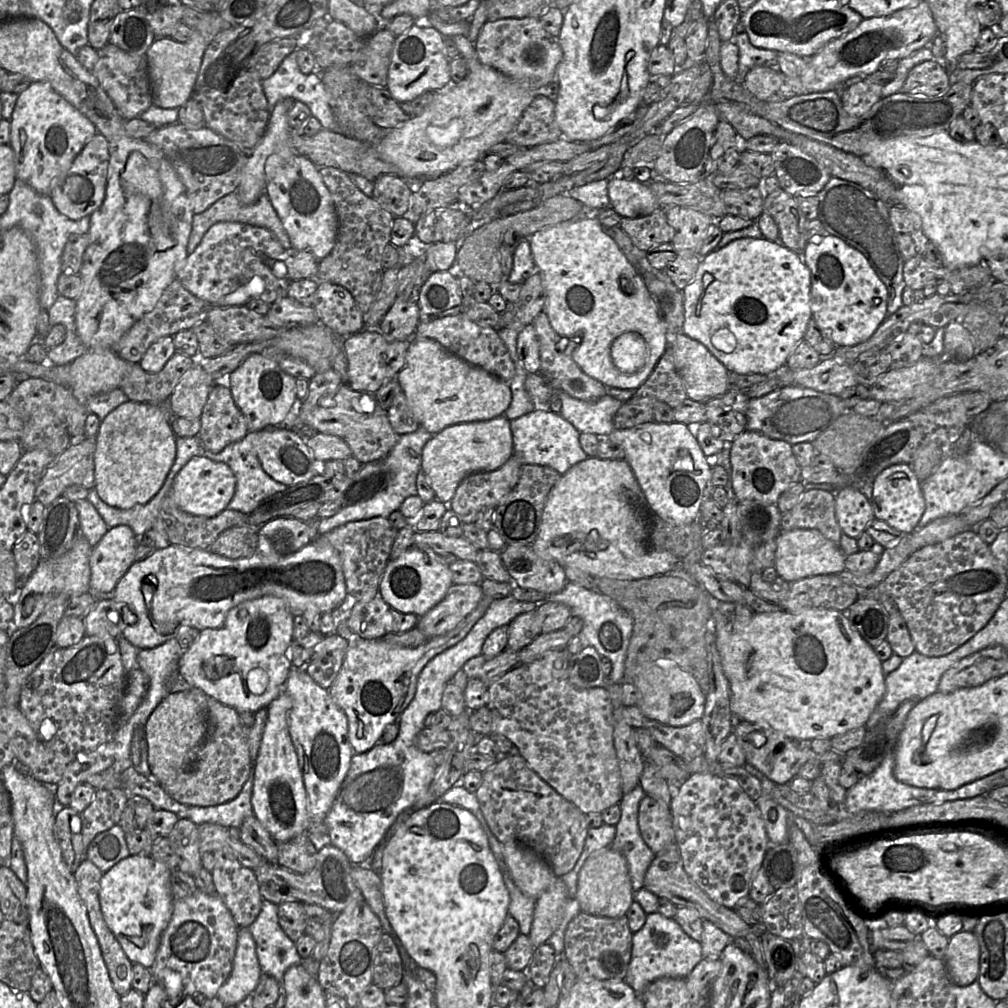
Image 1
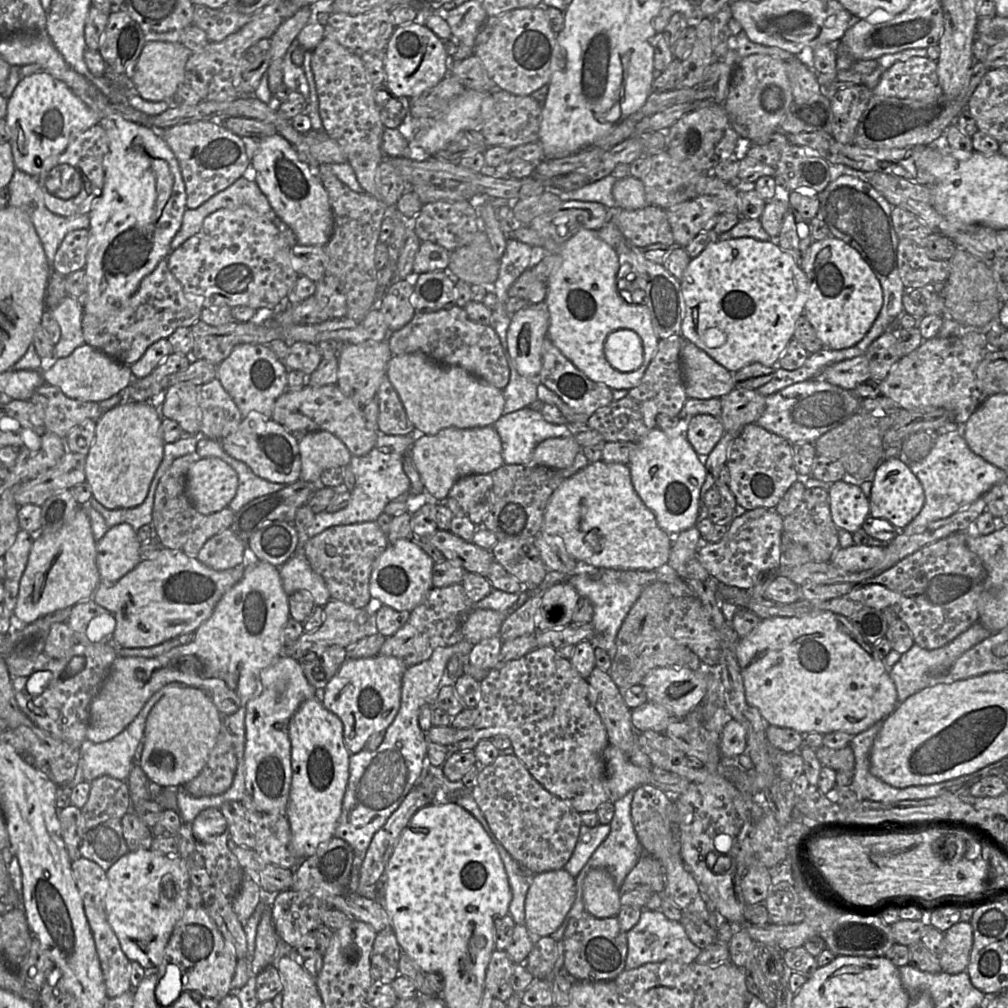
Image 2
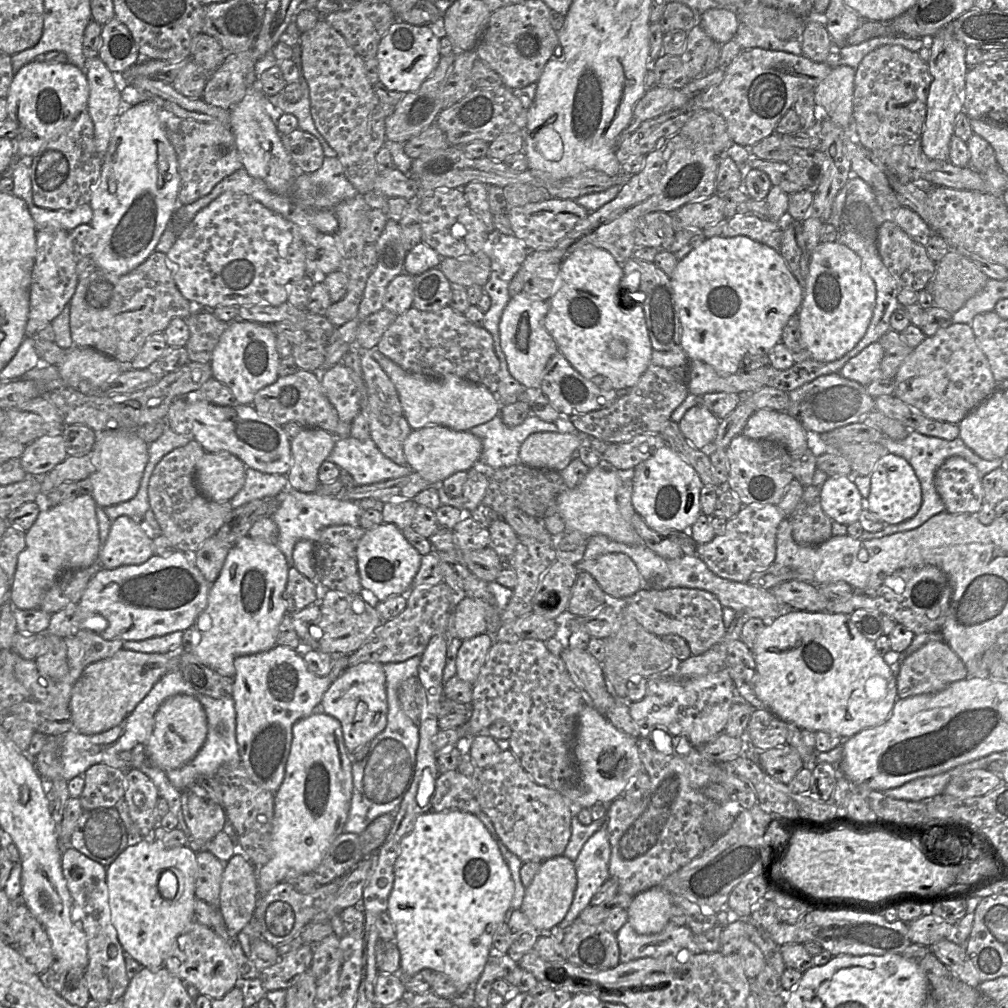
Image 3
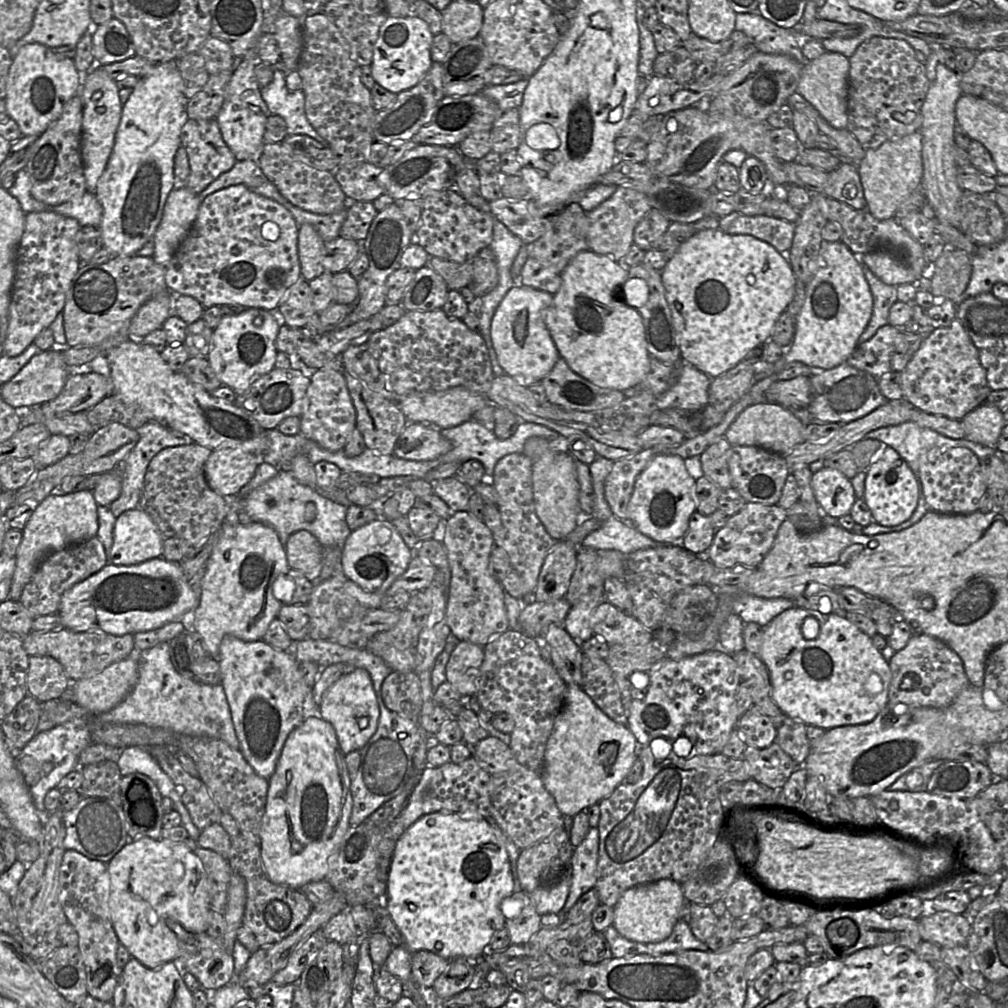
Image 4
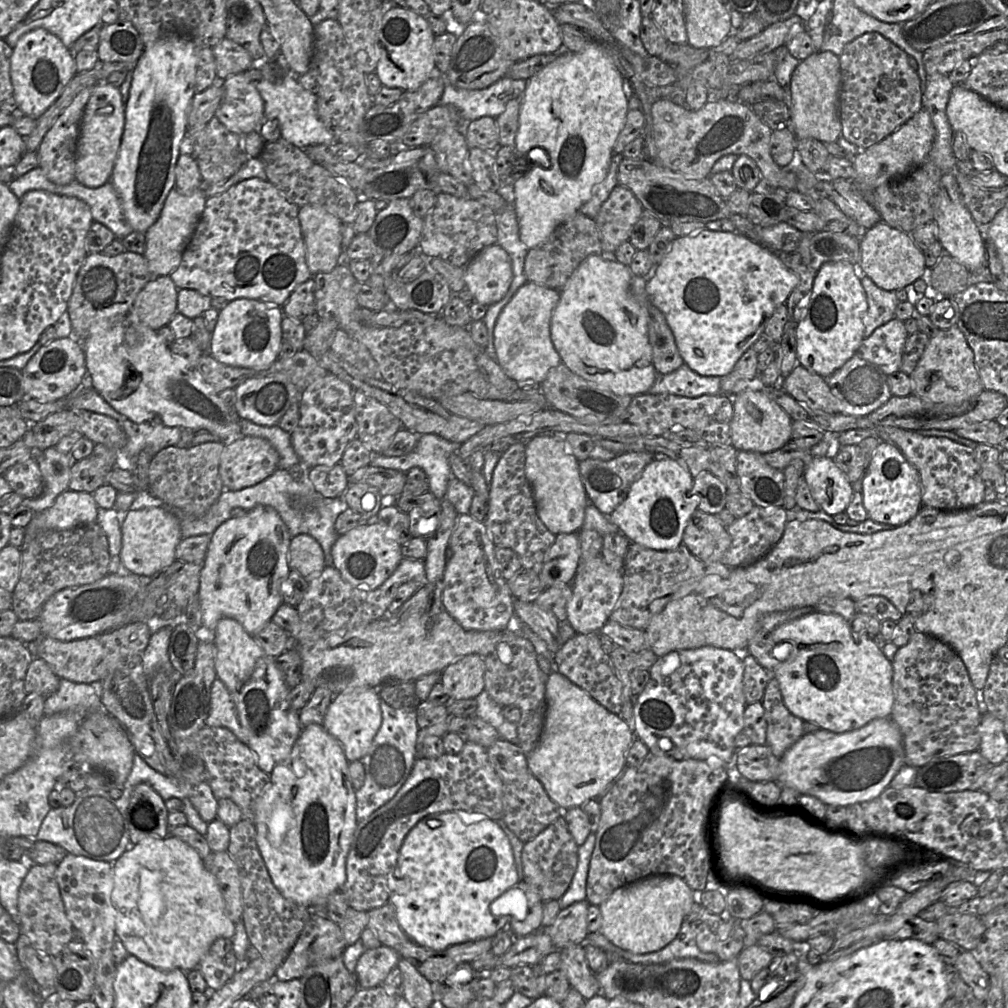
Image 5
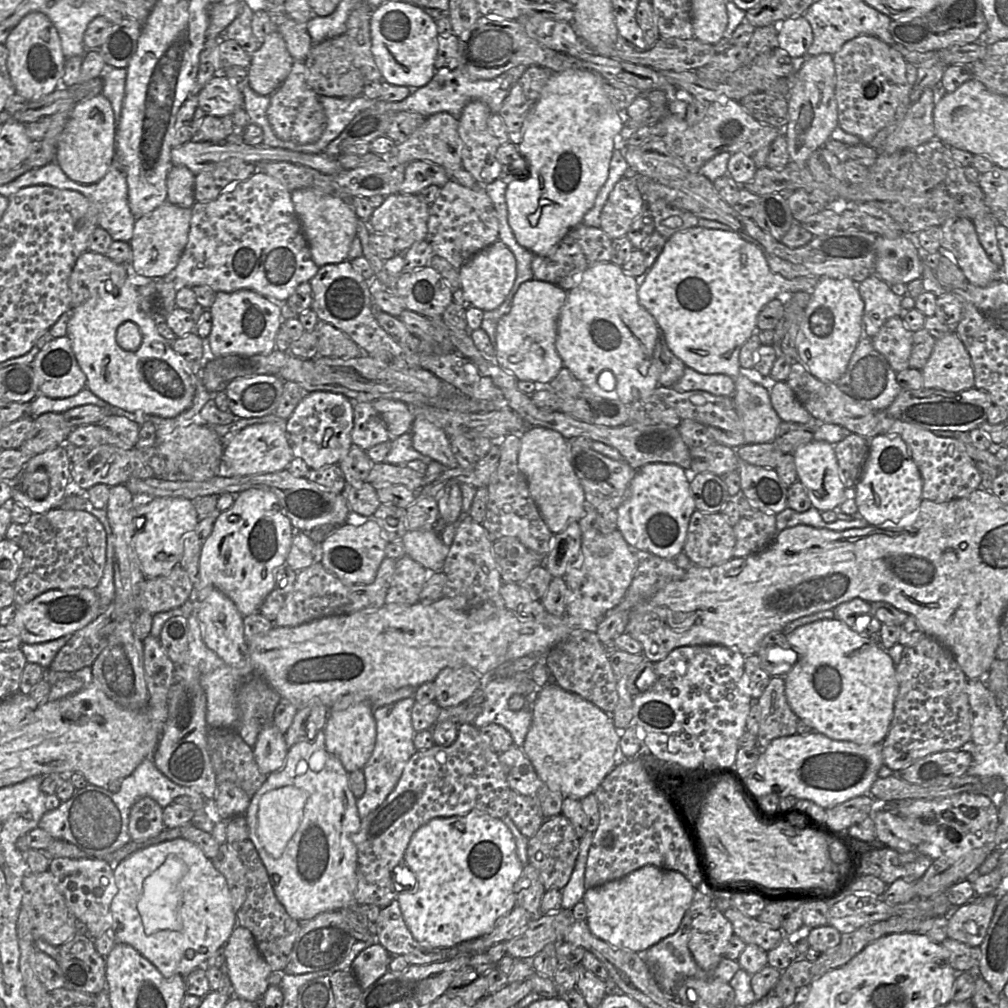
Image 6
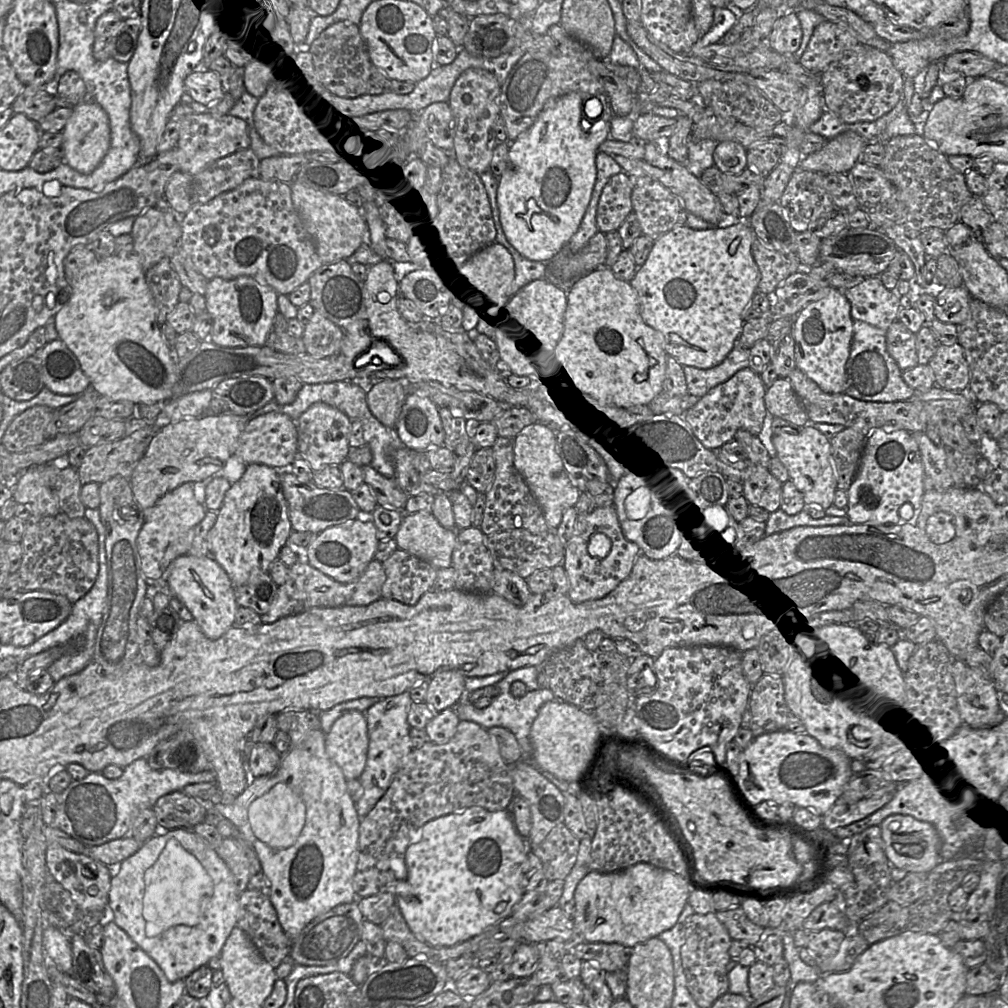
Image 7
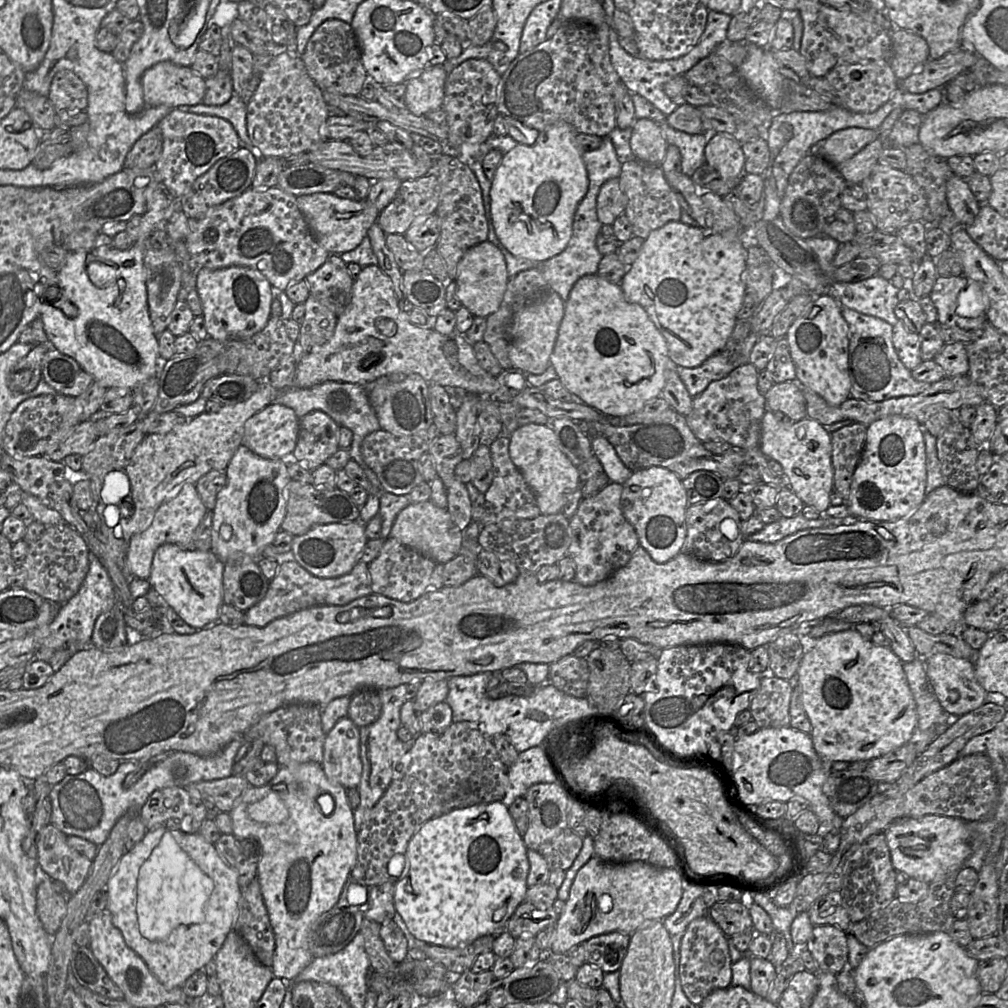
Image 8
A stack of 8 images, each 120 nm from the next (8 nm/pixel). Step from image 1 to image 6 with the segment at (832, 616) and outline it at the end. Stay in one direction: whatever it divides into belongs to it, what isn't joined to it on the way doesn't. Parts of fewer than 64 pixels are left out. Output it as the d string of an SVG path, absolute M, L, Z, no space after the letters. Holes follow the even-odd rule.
M836 618L819 620L804 625L789 633L786 638L788 643L791 645L791 648L797 652L798 660L791 670L784 676L785 693L791 709L799 719L804 720L807 724L812 726L814 728L814 732L821 733L833 740L850 741L859 745L881 744L889 731L894 716L895 701L899 691L896 665L887 653L887 650L882 648L882 646L876 645L869 636L859 634L847 624Z

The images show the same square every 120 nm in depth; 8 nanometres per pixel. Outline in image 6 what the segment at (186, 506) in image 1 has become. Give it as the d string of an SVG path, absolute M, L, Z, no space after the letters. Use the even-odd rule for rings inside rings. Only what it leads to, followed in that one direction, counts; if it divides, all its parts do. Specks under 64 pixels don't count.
M274 422L248 425L226 441L218 475L248 476L273 473L287 469L293 459L285 427Z

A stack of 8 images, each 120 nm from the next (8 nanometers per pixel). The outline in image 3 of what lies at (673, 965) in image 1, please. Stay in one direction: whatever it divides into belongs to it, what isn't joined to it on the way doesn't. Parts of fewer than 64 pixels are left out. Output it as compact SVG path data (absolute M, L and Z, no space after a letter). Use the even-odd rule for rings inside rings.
M627 921L616 933L619 945L620 963L645 957L665 957L677 955L679 961L685 961L683 954L700 954L701 947L695 940L694 933L686 926L679 926L671 921L656 934L641 935L635 932Z

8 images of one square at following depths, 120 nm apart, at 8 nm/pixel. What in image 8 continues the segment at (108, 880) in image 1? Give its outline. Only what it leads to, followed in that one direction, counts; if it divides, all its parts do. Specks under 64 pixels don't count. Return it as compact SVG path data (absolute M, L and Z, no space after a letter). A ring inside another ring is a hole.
M158 827L148 830L138 844L123 854L116 870L108 881L107 892L107 909L112 915L113 925L121 931L127 946L144 960L150 972L158 981L167 989L174 989L181 988L196 971L204 970L205 965L215 958L227 935L234 930L241 887L238 883L238 872L222 859L215 844L206 840L200 833L185 833L180 830L168 830L165 827Z

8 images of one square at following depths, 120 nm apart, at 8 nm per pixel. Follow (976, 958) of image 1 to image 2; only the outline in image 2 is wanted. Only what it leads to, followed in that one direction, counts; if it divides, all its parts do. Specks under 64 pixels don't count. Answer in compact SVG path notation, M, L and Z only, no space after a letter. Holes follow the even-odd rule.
M960 921L944 932L944 949L939 957L943 972L958 974L967 969L973 944L970 922Z

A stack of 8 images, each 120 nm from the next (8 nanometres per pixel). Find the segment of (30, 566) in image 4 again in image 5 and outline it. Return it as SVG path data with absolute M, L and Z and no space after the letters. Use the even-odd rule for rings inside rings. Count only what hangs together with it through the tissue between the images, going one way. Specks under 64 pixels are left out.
M67 489L56 498L50 508L34 513L25 528L25 542L42 531L68 530L95 523L97 508L92 493Z

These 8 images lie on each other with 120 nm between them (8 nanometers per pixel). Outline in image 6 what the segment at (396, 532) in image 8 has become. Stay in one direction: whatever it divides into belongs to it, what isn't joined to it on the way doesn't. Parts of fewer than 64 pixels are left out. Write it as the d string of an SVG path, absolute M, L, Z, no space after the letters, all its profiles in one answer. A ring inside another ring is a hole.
M408 530L402 537L406 554L434 572L444 570L450 547L444 544L440 534L432 530Z

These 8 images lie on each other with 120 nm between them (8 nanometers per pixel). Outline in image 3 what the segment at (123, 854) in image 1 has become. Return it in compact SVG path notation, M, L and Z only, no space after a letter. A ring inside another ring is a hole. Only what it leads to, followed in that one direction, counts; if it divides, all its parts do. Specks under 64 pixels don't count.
M115 807L83 811L70 839L70 847L106 869L127 846L128 833Z

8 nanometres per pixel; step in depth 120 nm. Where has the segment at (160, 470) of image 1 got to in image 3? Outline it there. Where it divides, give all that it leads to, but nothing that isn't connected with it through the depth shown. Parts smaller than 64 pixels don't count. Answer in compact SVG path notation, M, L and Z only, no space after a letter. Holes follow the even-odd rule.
M130 429L104 430L97 433L90 453L94 471L89 479L92 484L92 497L97 506L105 508L117 505L132 499L137 494L148 461L148 443Z

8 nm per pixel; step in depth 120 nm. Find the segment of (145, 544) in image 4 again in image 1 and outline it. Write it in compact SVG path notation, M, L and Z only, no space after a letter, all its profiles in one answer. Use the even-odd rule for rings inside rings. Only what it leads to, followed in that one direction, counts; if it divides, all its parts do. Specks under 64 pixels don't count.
M128 526L109 528L90 554L90 592L107 597L135 562L136 536Z

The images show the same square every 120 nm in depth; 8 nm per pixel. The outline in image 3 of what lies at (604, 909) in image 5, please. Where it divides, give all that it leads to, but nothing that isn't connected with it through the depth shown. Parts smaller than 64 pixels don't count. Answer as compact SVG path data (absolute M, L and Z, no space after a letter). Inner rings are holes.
M660 887L635 895L627 908L628 922L635 932L641 935L661 932L670 921L672 896Z

